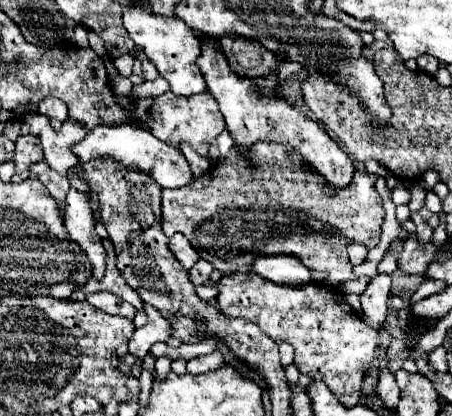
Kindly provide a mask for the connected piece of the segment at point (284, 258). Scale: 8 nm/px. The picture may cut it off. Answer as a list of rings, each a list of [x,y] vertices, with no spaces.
[[[272,255],[272,257],[256,257],[252,261],[252,273],[270,279],[274,283],[310,283],[310,271],[302,265],[298,257],[288,255]]]

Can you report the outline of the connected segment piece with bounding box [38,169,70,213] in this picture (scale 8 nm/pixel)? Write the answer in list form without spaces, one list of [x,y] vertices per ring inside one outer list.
[[[46,171],[46,173],[42,173],[42,175],[38,175],[38,181],[48,189],[48,193],[56,199],[56,203],[58,203],[58,209],[64,213],[64,207],[66,207],[66,193],[68,193],[68,189],[70,189],[70,181],[68,181],[68,177],[66,175],[60,175],[60,173],[56,173],[56,171]]]

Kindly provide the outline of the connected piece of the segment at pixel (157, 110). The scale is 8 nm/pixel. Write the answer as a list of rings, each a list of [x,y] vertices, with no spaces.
[[[172,91],[160,95],[160,97],[148,97],[148,99],[140,99],[134,107],[134,117],[140,121],[146,121],[150,125],[150,131],[154,137],[158,137],[164,143],[170,145],[180,145],[180,143],[190,143],[200,155],[208,157],[208,141],[216,139],[226,123],[224,117],[218,109],[216,99],[204,91],[200,95],[192,95],[190,99],[182,99],[178,95],[174,95]]]

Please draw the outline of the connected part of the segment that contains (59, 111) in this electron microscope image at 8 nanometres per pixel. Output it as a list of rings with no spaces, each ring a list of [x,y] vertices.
[[[46,97],[42,99],[42,103],[38,105],[38,113],[50,117],[50,119],[58,119],[60,123],[66,121],[66,105],[56,99],[56,97]]]

